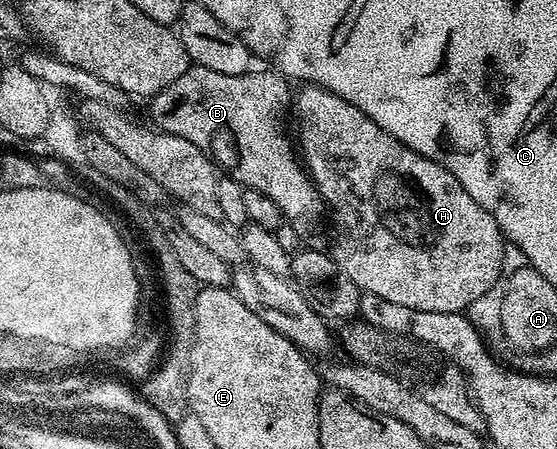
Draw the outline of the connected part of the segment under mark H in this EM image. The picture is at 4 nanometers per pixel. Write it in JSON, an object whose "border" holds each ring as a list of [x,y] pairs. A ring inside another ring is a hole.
{"border":[[[302,85],[299,88],[299,91],[298,88],[296,91],[296,115],[298,111],[296,143],[300,148],[305,170],[320,193],[323,204],[328,208],[328,223],[334,226],[334,240],[331,241],[330,247],[328,246],[328,253],[336,261],[336,265],[340,265],[340,269],[344,273],[348,273],[348,277],[352,277],[359,292],[384,297],[384,301],[396,301],[396,305],[408,305],[408,309],[424,309],[432,313],[452,313],[453,311],[465,312],[466,307],[472,306],[473,303],[475,306],[488,292],[495,290],[504,275],[502,266],[506,263],[508,244],[503,239],[502,231],[496,225],[496,221],[487,211],[480,209],[480,205],[476,205],[476,201],[472,201],[472,196],[464,189],[464,185],[460,185],[460,181],[456,181],[456,177],[452,177],[452,173],[448,173],[448,169],[444,169],[436,161],[408,149],[408,145],[404,145],[400,141],[396,141],[396,137],[384,133],[384,129],[380,129],[380,125],[376,125],[376,121],[372,121],[372,117],[360,113],[360,109],[356,109],[356,105],[344,101],[344,97],[323,87]]]}

